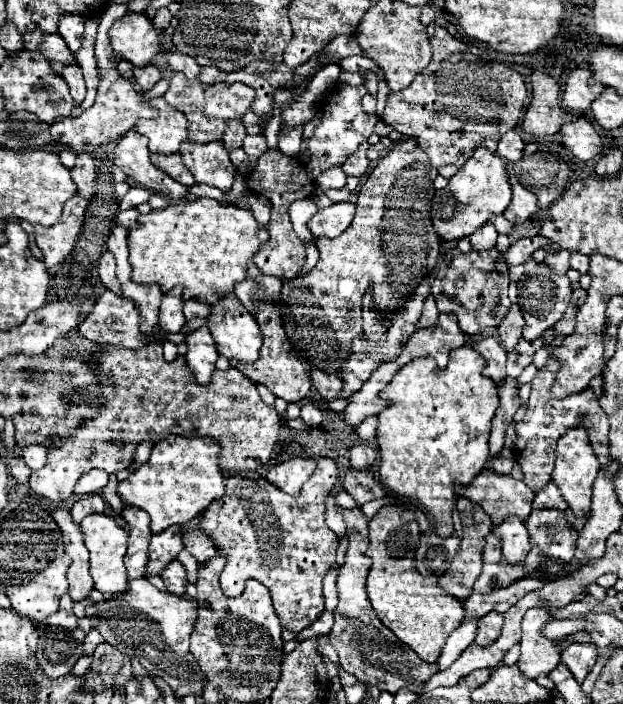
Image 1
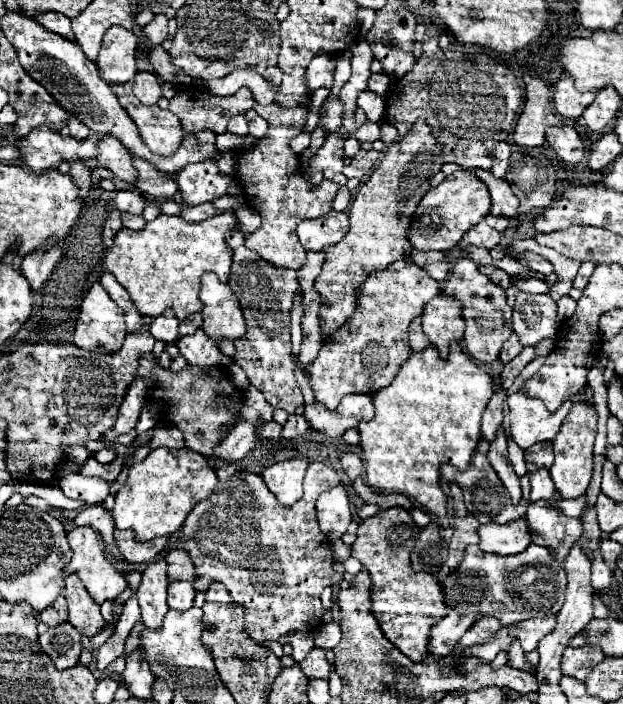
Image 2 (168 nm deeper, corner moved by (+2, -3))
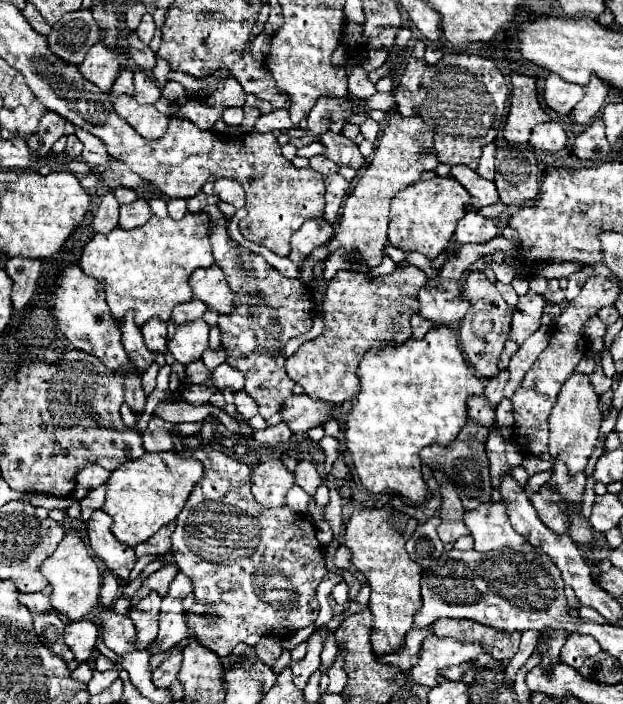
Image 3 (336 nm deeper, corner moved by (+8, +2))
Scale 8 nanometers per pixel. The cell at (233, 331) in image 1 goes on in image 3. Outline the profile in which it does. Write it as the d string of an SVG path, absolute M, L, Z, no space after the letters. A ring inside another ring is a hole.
M213 263L207 269L195 269L189 279L193 293L211 309L229 315L233 309L233 291L227 285L223 271Z

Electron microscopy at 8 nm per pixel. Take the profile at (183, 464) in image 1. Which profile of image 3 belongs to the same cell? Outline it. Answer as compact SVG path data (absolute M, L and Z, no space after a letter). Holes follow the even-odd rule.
M145 453L141 459L127 461L111 471L103 511L113 517L113 535L135 547L155 535L163 525L177 519L193 487L203 477L203 465L195 459L183 459L177 453Z

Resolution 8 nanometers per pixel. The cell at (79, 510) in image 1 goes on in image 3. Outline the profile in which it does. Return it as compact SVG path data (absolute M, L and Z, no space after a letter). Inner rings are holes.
M93 511L93 517L87 525L87 535L89 535L89 543L91 549L95 551L95 555L105 563L105 567L109 571L113 571L119 579L127 581L129 573L135 567L135 551L123 543L119 543L115 539L115 535L111 533L111 519L107 517L107 513Z

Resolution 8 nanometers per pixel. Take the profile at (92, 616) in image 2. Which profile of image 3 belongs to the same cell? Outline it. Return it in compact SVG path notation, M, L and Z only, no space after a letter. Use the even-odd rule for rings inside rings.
M71 621L65 627L65 645L73 651L77 663L89 661L97 641L97 625L91 621Z

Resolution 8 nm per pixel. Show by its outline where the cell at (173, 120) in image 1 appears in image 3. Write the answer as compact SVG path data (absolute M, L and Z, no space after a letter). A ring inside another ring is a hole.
M119 95L113 99L115 111L125 119L143 139L159 139L167 131L169 119L153 105L139 105L131 95Z

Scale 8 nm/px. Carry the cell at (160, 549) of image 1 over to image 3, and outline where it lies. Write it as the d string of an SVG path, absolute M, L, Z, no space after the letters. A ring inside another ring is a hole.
M149 593L145 599L139 601L139 605L133 611L129 611L129 617L137 629L135 649L147 649L149 643L153 643L153 639L157 637L159 607L161 607L161 597Z

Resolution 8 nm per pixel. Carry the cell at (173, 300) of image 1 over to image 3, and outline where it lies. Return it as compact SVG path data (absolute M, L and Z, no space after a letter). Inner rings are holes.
M151 319L143 325L141 333L143 333L145 347L149 351L157 351L157 353L167 351L167 325L165 323L161 323L159 319Z

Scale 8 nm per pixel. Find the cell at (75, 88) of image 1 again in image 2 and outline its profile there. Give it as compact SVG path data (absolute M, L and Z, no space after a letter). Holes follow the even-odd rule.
M69 116L69 130L71 130L71 136L75 138L87 138L89 134L89 128L85 128L85 124L81 124L75 116Z

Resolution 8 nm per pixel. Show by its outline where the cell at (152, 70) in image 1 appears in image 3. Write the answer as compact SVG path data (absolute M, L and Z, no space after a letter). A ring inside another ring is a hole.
M137 71L135 73L135 99L145 105L145 103L155 103L161 97L161 89L157 87L157 83L145 73L145 71Z

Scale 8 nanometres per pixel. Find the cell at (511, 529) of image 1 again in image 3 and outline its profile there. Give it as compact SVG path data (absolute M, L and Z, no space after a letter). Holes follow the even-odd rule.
M483 503L483 507L467 511L463 521L475 539L475 551L485 553L525 543L525 539L511 527L503 503Z

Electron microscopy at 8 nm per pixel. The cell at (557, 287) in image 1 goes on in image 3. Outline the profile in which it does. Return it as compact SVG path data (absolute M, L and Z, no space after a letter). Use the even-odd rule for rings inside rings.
M533 291L519 297L517 309L513 311L513 323L511 323L509 339L515 341L517 345L523 345L523 341L541 327L543 307L545 307L543 297L533 293Z

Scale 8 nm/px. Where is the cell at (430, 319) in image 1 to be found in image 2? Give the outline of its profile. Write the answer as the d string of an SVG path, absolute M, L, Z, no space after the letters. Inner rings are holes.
M417 316L411 326L409 326L409 344L411 344L411 350L413 352L421 352L423 348L427 348L431 342L425 338L423 330L421 330L421 318Z

